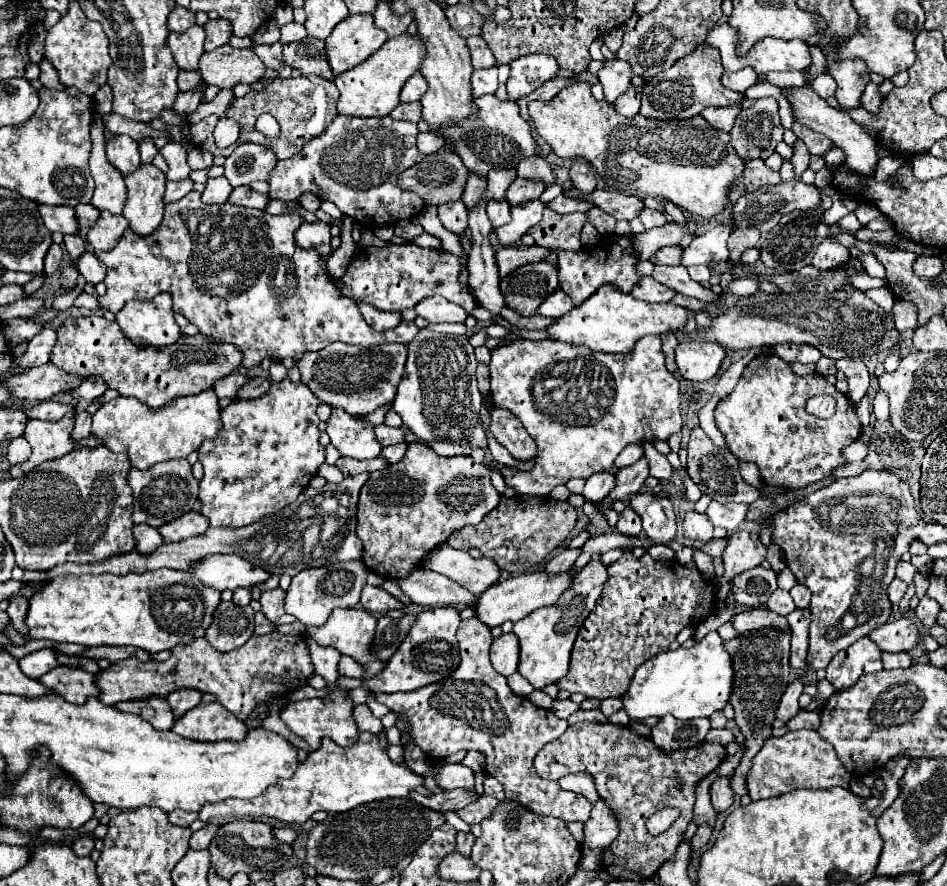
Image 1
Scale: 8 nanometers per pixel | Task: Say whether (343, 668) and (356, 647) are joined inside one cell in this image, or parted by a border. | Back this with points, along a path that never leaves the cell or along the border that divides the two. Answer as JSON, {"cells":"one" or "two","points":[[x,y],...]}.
{"cells":"two","points":[[341,655],[348,655],[350,657],[353,657],[365,669],[364,675],[359,679],[349,680],[346,678],[341,678]]}

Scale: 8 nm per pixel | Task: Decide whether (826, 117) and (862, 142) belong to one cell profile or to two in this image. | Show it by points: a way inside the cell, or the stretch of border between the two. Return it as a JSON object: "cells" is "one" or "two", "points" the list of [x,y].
{"cells":"one","points":[[862,141]]}

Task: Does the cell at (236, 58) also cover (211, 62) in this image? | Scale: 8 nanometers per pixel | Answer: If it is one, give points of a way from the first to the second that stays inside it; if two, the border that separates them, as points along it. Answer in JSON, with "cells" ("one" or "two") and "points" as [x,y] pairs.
{"cells":"one","points":[[224,64]]}

